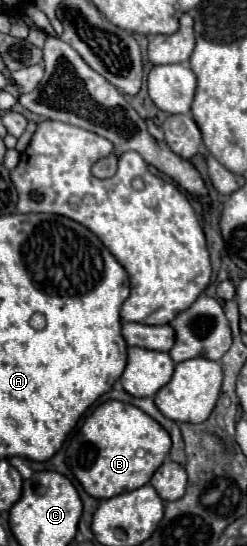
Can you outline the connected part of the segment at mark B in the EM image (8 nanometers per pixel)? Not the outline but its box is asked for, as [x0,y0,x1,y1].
[66,400,170,500]

